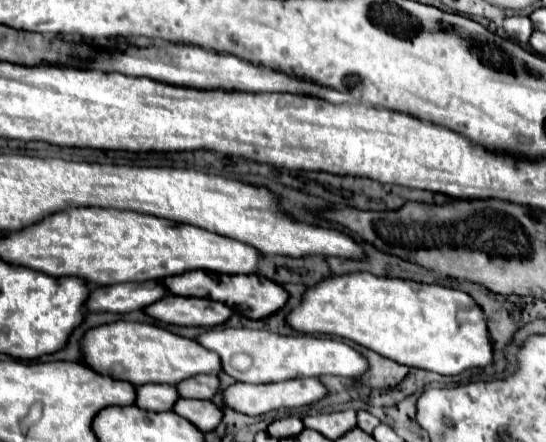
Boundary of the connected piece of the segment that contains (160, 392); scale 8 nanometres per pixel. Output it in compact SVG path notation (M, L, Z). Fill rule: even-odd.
M140 385L136 387L136 405L146 411L170 411L178 393L172 385Z

